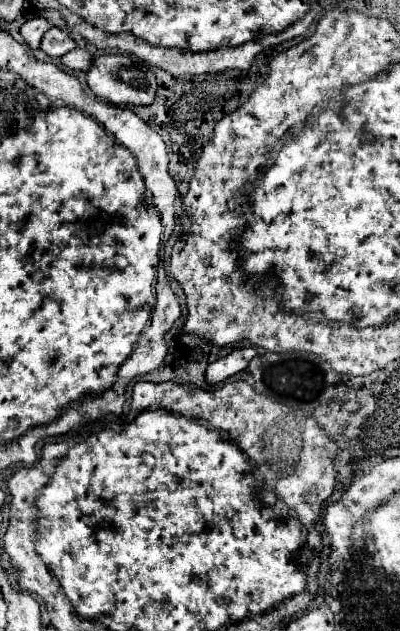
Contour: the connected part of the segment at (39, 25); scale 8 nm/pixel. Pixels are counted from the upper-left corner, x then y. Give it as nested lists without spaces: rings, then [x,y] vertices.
[[[35,16],[35,18],[25,20],[25,24],[21,26],[21,36],[23,36],[25,42],[29,44],[29,48],[35,50],[35,48],[39,48],[41,38],[43,38],[43,34],[45,34],[49,28],[51,28],[51,24],[49,24],[47,18]]]

